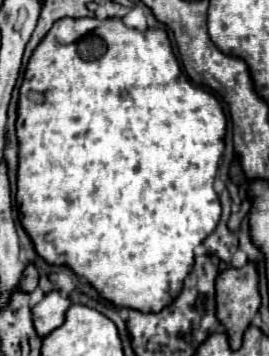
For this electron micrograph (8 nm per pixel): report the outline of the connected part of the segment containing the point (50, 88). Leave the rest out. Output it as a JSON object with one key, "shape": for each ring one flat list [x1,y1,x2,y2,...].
{"shape":[[96,17,58,21,58,25,54,25,54,29,50,29,50,33,46,35,46,41,40,41,26,67,24,83,20,87,16,131,20,147,16,203,20,209,20,221,32,237,38,255,44,257,50,265,70,267,76,275,90,281,98,289,98,293,104,299,112,301,116,307,158,313,166,305,170,305,182,291,184,279,194,267,194,249,216,229,220,221,220,199,212,183,218,173,218,161,224,153,226,117,222,105,212,93,194,85,186,75,180,73,180,65,174,57,166,31,130,29,118,17,104,21]]}

